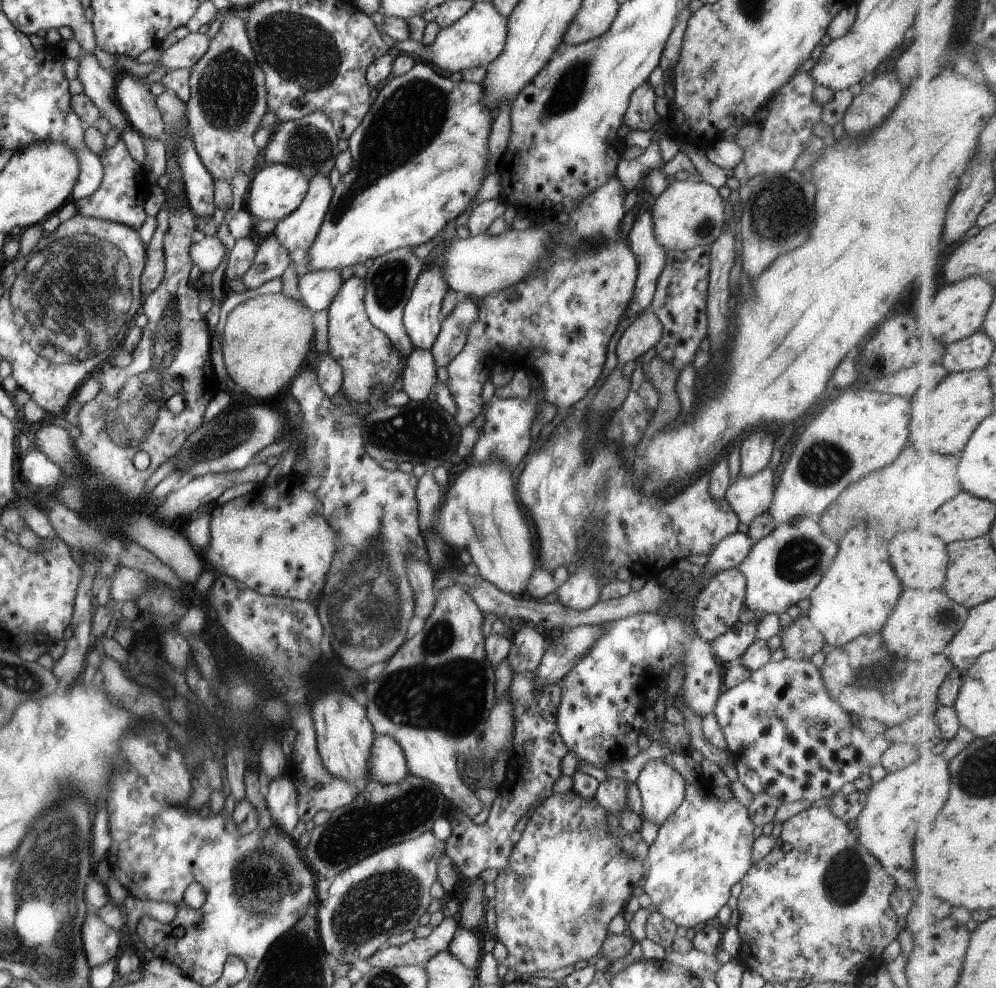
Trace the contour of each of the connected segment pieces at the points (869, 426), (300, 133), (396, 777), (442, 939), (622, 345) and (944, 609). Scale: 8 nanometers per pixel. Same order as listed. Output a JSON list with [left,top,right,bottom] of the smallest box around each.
[[769,390,912,525],[265,111,339,180],[367,735,409,784],[366,917,459,967],[616,308,663,366],[880,588,971,660]]

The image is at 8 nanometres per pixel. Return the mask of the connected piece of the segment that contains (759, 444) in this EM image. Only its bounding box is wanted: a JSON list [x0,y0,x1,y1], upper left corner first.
[739,430,774,477]

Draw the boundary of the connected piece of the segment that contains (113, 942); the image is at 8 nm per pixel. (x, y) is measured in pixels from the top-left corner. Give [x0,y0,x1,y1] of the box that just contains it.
[81,908,120,968]

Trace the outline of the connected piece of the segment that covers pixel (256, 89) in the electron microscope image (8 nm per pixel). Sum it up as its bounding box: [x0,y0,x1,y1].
[187,8,269,184]

